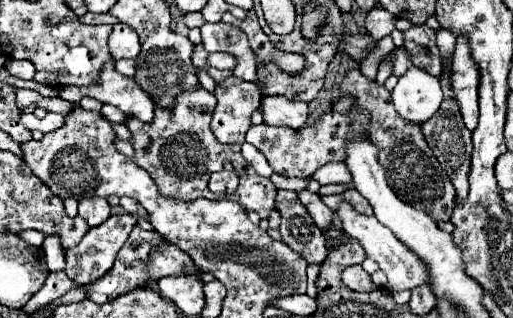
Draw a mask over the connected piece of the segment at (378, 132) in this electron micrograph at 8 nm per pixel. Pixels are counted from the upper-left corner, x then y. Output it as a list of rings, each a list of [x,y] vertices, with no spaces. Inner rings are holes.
[[[357,68],[349,70],[349,74],[345,76],[341,84],[341,94],[353,94],[355,104],[371,112],[369,138],[381,150],[379,160],[387,172],[387,182],[393,188],[393,192],[403,202],[409,202],[413,208],[429,214],[435,222],[449,220],[455,206],[455,190],[449,182],[449,176],[437,162],[433,150],[427,146],[425,136],[421,134],[421,126],[413,126],[411,122],[399,118],[399,114],[393,110],[391,92],[385,86],[379,86],[377,82],[365,80],[365,76]]]

